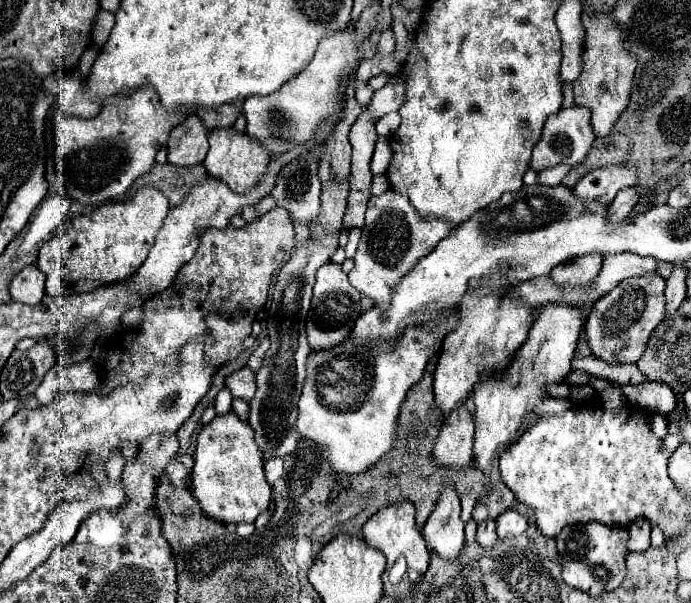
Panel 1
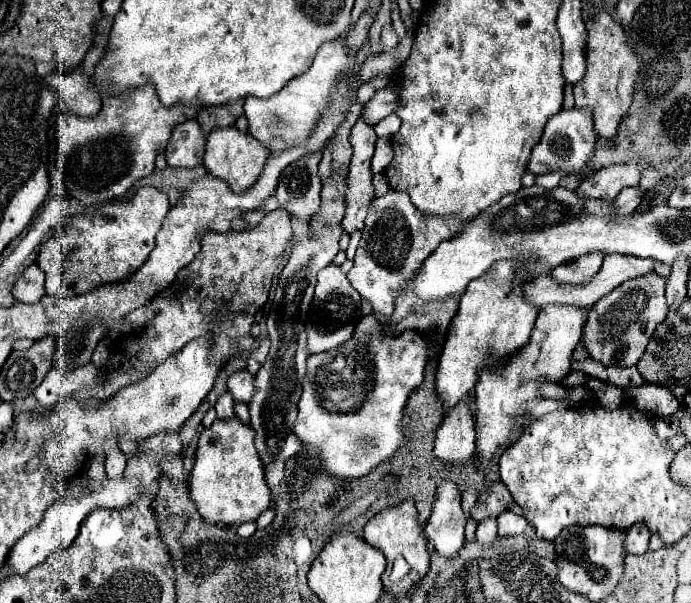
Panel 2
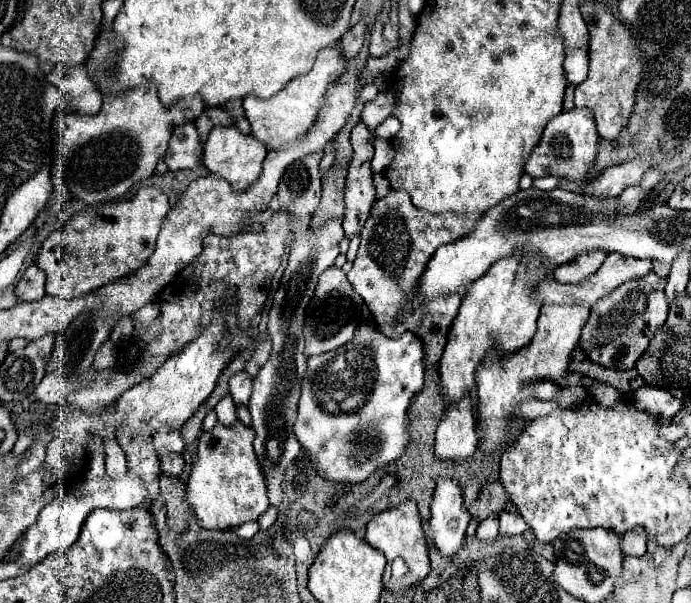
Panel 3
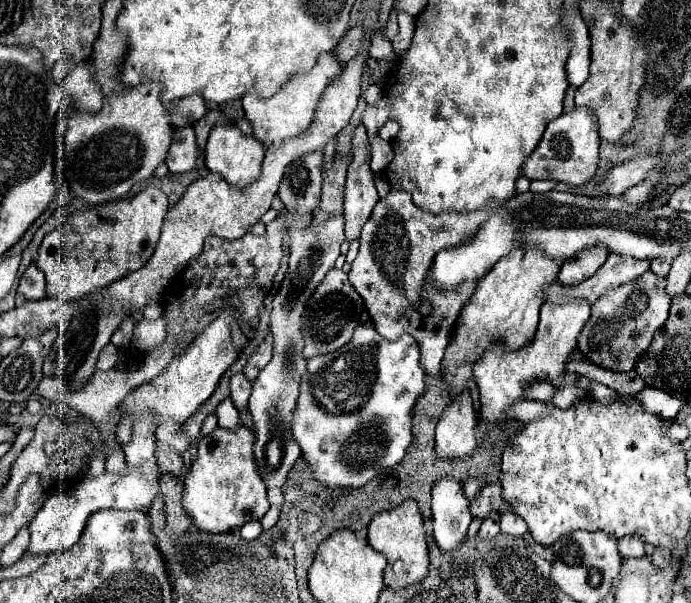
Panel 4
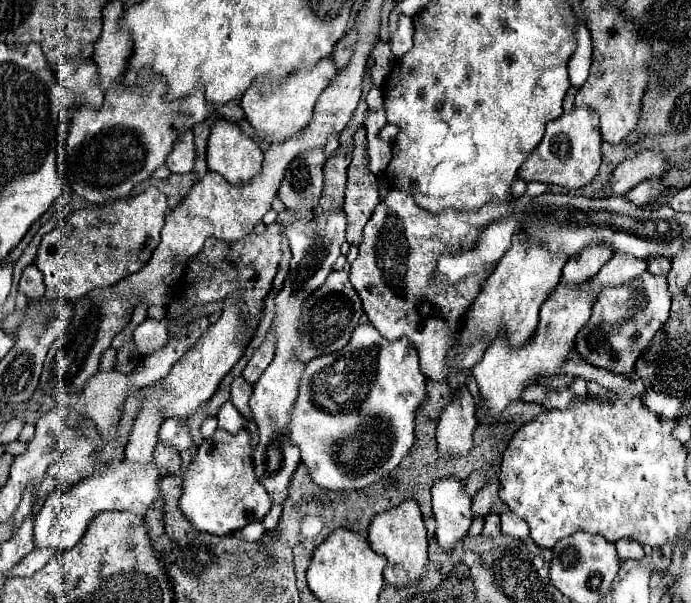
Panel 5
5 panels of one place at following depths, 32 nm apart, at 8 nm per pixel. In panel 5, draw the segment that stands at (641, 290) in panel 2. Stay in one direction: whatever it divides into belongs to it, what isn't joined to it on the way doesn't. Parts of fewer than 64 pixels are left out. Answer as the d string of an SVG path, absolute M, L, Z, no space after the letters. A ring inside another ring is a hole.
M644 272L628 284L608 286L598 294L590 322L580 330L580 336L576 336L576 352L596 368L628 374L634 370L638 356L650 344L656 330L668 320L668 312L670 292L666 276L652 276L650 272Z

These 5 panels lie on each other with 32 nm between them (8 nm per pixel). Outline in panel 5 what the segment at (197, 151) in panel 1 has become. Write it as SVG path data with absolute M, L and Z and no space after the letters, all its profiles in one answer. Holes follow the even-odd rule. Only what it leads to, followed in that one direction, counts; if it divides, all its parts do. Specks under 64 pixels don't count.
M186 132L178 138L178 142L174 144L174 150L168 154L166 158L166 166L174 172L174 174L186 174L192 172L194 168L194 140L192 140L192 132Z

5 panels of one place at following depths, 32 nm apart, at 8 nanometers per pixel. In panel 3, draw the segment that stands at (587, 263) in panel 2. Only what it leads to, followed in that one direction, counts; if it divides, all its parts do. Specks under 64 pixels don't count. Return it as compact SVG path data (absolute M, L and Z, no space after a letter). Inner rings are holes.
M592 250L592 252L584 252L580 256L576 256L576 260L570 260L568 264L560 264L560 268L556 268L556 276L554 280L560 284L580 284L582 280L590 278L606 260L606 252L600 250Z

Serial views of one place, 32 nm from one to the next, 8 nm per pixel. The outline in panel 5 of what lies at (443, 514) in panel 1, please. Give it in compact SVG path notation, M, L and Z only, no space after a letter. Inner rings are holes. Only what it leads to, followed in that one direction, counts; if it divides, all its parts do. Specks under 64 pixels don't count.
M444 478L438 480L432 486L432 512L436 520L436 540L442 548L452 548L458 540L462 540L468 534L470 522L472 522L472 496L466 492L464 482L456 478Z

